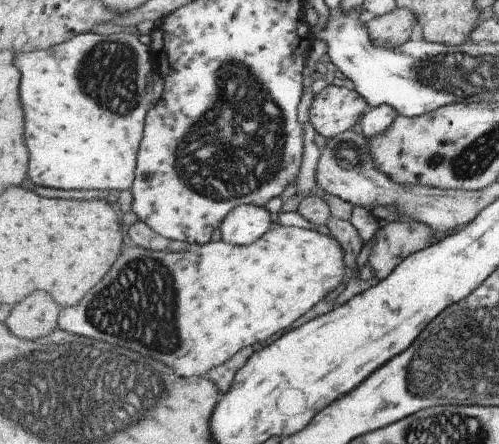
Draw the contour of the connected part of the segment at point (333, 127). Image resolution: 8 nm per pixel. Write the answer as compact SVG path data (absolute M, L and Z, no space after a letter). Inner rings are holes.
M327 86L313 100L309 122L326 139L350 131L367 114L369 102L355 89Z

